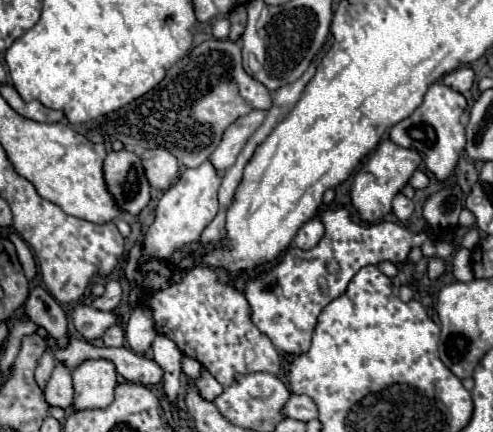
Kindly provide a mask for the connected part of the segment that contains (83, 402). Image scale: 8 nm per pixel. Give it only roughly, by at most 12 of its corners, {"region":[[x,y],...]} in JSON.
{"region":[[82,361],[72,371],[74,409],[114,401],[114,365]]}

